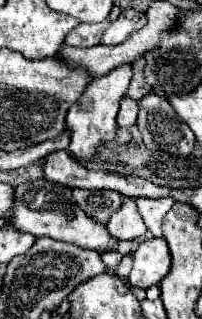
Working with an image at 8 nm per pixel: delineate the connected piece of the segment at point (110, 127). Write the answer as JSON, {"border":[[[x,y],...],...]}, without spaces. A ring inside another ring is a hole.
{"border":[[[120,66],[114,68],[110,74],[94,78],[82,98],[68,110],[66,116],[66,130],[70,130],[70,146],[68,152],[72,158],[80,160],[92,160],[98,154],[98,148],[106,142],[112,142],[116,138],[116,116],[120,108],[120,100],[126,96],[128,84],[132,78],[132,66]]]}

